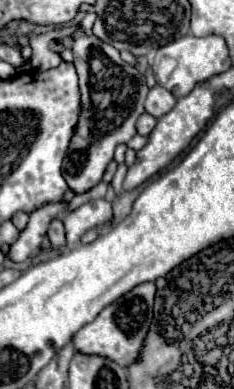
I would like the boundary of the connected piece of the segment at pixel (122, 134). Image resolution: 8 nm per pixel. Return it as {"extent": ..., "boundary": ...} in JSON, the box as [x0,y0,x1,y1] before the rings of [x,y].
{"extent":[62,34,148,194],"boundary":[[[90,34],[78,36],[70,46],[78,74],[80,106],[78,122],[62,162],[62,176],[74,194],[86,194],[102,182],[108,164],[114,160],[116,146],[126,144],[136,134],[136,122],[144,114],[144,100],[148,96],[146,74],[140,70],[136,70],[136,74],[124,70],[118,74],[118,66],[114,62],[110,64],[110,56],[104,54],[106,48],[108,46]]]}

